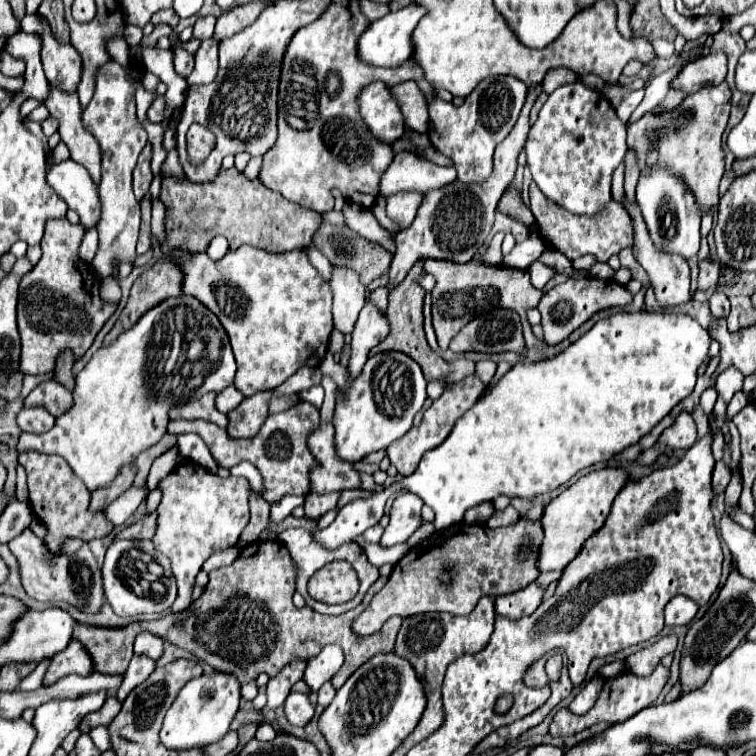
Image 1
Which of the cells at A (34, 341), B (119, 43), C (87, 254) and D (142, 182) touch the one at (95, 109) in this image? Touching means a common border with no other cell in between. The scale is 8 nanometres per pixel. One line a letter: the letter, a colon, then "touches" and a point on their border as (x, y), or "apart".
A: touches (95, 272)
B: touches (120, 64)
C: touches (97, 245)
D: touches (131, 174)

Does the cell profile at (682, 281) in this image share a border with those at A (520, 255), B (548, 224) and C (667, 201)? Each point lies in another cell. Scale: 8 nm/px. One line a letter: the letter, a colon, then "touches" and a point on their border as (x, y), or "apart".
A: apart
B: touches (632, 222)
C: touches (652, 241)

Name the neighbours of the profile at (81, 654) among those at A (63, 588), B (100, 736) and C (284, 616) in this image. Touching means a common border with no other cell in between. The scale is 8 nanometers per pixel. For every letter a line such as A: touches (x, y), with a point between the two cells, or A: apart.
A: apart
B: apart
C: touches (87, 649)

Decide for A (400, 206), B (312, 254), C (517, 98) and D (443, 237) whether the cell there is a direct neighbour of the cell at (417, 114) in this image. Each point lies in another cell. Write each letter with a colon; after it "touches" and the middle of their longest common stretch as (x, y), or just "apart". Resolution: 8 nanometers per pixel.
A: apart
B: apart
C: touches (427, 116)
D: apart

